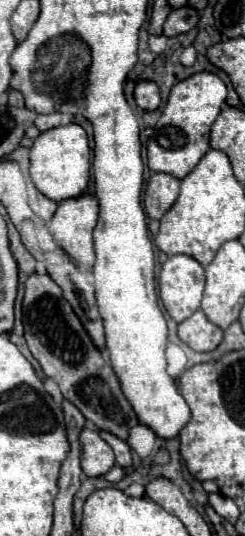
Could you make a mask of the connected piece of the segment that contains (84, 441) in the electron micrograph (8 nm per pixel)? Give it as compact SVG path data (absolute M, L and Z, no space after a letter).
M83 429L79 435L81 443L81 471L89 477L105 475L113 465L113 451L111 447L97 435L95 429Z

